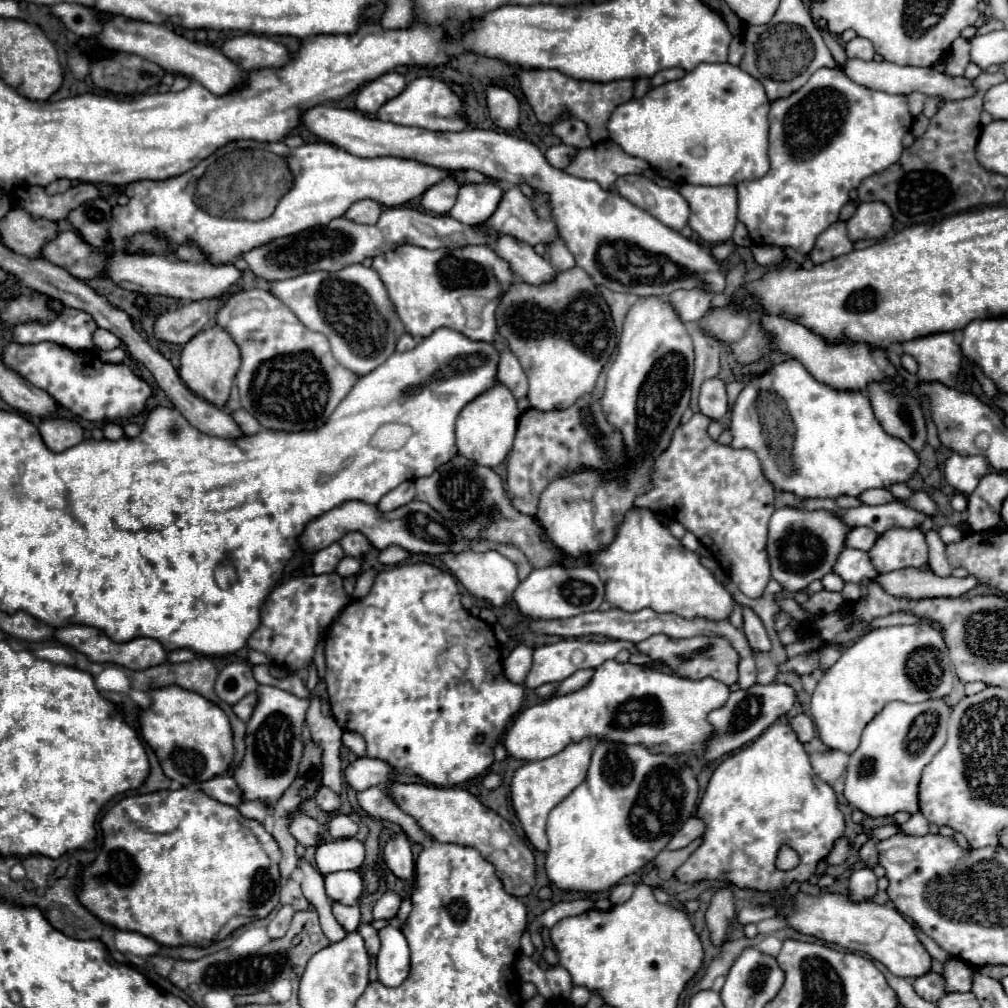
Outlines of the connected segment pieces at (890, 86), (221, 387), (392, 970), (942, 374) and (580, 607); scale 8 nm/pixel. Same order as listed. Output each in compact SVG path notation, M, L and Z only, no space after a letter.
M848 59L846 65L844 65L844 73L864 85L864 87L870 87L870 89L882 89L890 95L908 95L912 91L920 91L924 95L930 95L930 97L938 97L942 101L956 101L956 99L968 99L972 95L976 95L976 85L974 85L974 79L968 79L968 77L952 77L948 75L946 71L936 71L936 69L922 69L922 67L900 67L900 65L894 65L894 63L888 63L888 61L882 61L882 63L876 63L876 61L858 61L858 59Z
M210 327L200 331L194 339L190 339L180 353L180 379L202 399L216 407L224 407L230 395L230 387L234 383L236 371L240 367L240 351L224 329Z
M400 927L380 929L380 951L376 957L378 979L386 987L398 987L410 973L410 947Z
M932 333L904 341L902 351L916 359L916 377L920 381L942 381L944 385L956 387L962 353L954 341L954 333Z
M550 565L542 569L532 569L530 575L516 587L514 601L518 609L532 619L566 619L596 611L604 601L604 593L604 583L592 567Z

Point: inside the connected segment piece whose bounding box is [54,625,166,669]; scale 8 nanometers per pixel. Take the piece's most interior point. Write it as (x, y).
(140, 653)

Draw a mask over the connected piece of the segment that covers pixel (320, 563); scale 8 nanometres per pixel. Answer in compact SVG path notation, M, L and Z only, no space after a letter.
M332 543L330 547L314 553L314 559L312 559L312 571L314 571L314 575L332 573L342 557L344 557L344 551L342 551L342 547L338 543Z

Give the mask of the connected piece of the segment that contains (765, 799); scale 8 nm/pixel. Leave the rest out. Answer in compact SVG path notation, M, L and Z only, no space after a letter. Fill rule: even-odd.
M776 721L756 741L736 751L716 767L698 803L696 817L704 821L706 831L702 835L702 845L674 871L674 877L682 883L724 881L740 889L780 893L794 881L808 881L816 865L832 851L834 841L844 835L844 815L838 809L834 789L812 771L808 753L796 739L788 721ZM784 845L794 849L800 857L800 863L790 871L780 871L776 867L776 855Z

